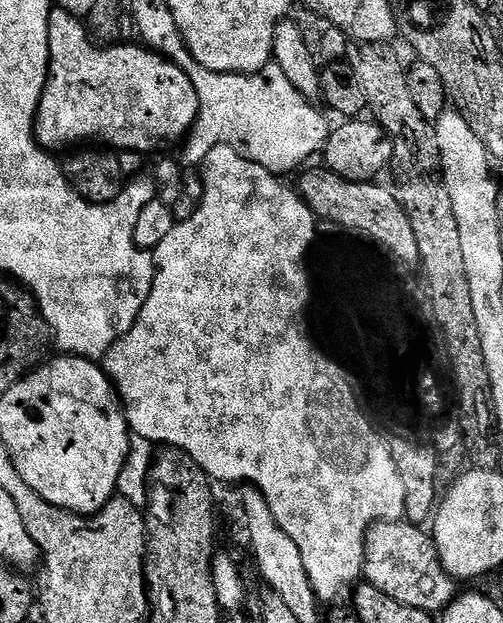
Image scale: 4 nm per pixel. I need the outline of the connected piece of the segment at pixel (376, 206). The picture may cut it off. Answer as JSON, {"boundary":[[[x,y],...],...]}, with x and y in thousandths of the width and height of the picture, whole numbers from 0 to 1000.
{"boundary":[[[606,271],[594,281],[598,286],[596,299],[592,297],[596,316],[630,350],[642,350],[646,356],[662,356],[674,363],[690,363],[694,369],[712,371],[724,380],[738,382],[742,388],[761,395],[765,401],[801,421],[819,424],[829,419],[823,353],[807,347],[793,318],[777,303],[748,299],[755,295],[746,291],[698,292],[656,271],[634,271],[628,274]]]}

